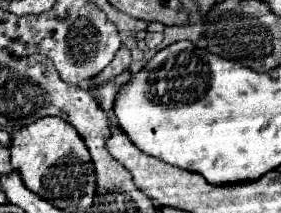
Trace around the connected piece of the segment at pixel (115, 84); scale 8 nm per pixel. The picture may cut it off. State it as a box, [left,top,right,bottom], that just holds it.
[93,72,131,116]

